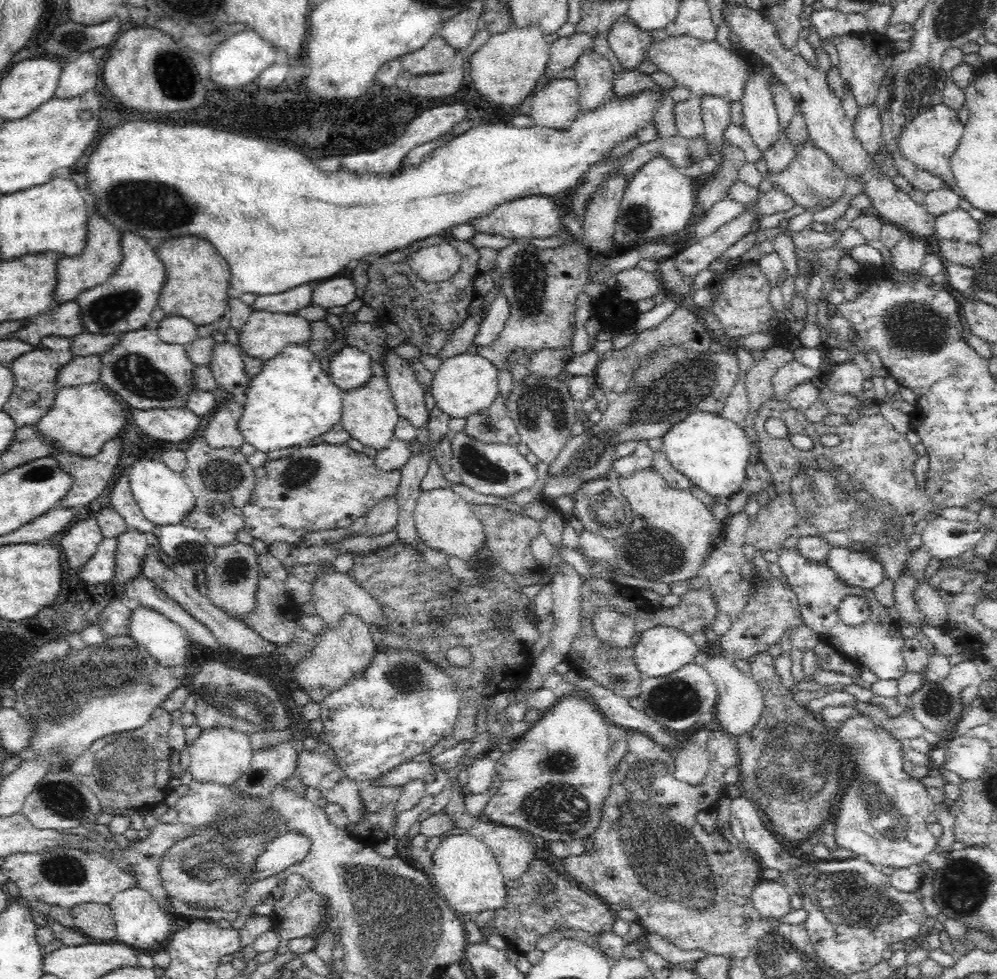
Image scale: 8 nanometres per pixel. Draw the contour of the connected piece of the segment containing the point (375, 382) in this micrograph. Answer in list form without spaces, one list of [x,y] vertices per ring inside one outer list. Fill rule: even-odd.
[[[372,375],[361,387],[343,391],[341,398],[341,424],[352,439],[360,441],[364,447],[372,447],[378,452],[394,439],[394,426],[398,418],[391,388],[384,377]]]

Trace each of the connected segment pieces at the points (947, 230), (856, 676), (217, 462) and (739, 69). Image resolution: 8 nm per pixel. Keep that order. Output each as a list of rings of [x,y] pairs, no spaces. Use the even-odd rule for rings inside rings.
[[[962,208],[936,217],[935,226],[935,236],[939,240],[955,240],[976,244],[981,235],[979,222],[976,222],[969,212]]]
[[[820,643],[813,650],[816,658],[818,659],[816,660],[818,669],[850,676],[850,678],[856,680],[856,682],[854,682],[855,685],[864,689],[871,689],[872,684],[870,684],[870,682],[864,682],[860,676],[861,668],[859,668],[856,663],[853,663],[848,656],[835,650],[826,643]],[[826,656],[828,656],[828,658],[823,661],[823,657]]]
[[[201,435],[194,436],[185,450],[185,469],[181,472],[196,499],[195,507],[182,524],[201,530],[215,546],[238,542],[236,534],[244,529],[243,508],[252,494],[257,477],[247,457],[236,447],[212,448]]]
[[[686,35],[652,41],[645,50],[645,60],[656,64],[660,72],[672,76],[676,85],[688,88],[690,94],[700,98],[720,96],[729,103],[741,99],[747,78],[754,71],[748,69],[745,54],[736,48],[724,49],[716,40],[706,41]]]

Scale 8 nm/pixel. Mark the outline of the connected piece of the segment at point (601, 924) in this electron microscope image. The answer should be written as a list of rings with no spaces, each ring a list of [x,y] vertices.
[[[534,858],[530,861],[528,870],[516,880],[507,879],[506,885],[506,904],[494,912],[494,918],[484,924],[484,927],[490,925],[494,929],[494,934],[503,936],[508,942],[509,948],[516,948],[523,954],[536,948],[536,942],[540,936],[560,930],[563,928],[574,928],[574,930],[584,930],[599,938],[599,934],[612,931],[612,925],[616,920],[616,913],[610,909],[600,897],[590,893],[588,890],[580,887],[568,876],[560,874],[549,866],[543,859]]]

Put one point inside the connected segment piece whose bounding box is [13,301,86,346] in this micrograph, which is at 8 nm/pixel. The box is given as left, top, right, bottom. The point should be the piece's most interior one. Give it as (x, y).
(62, 320)

